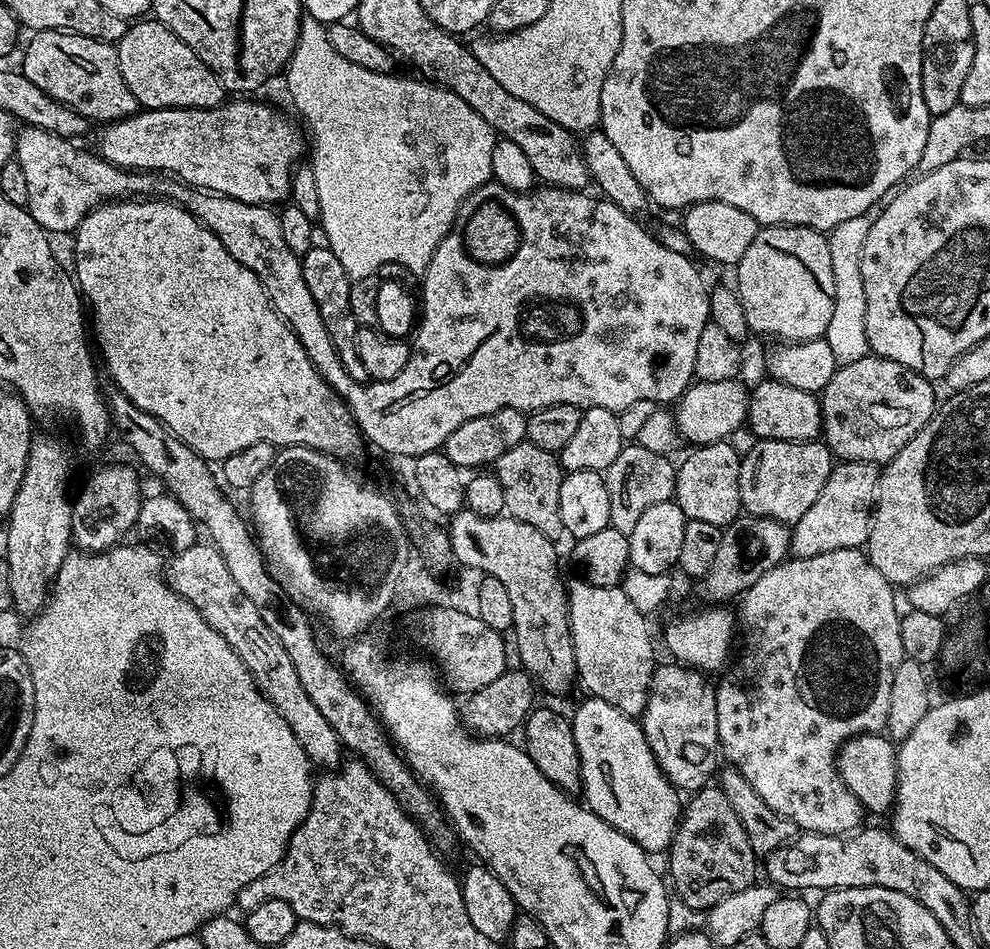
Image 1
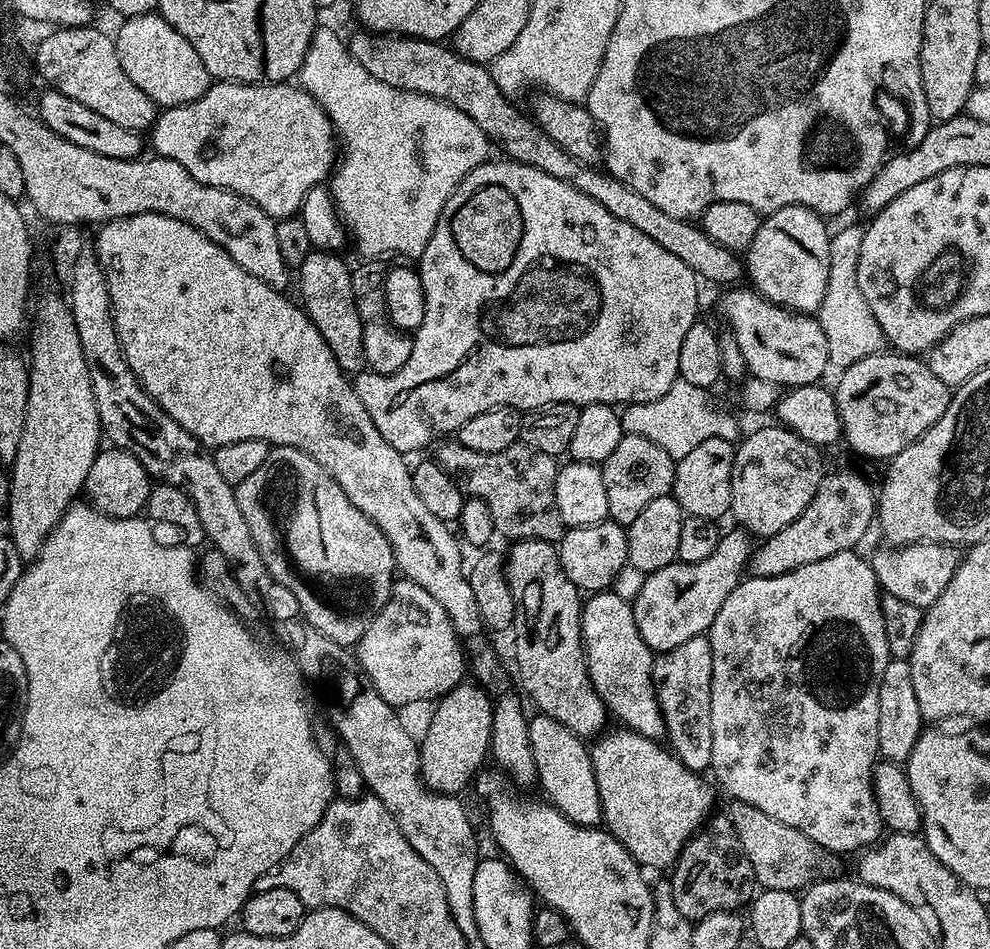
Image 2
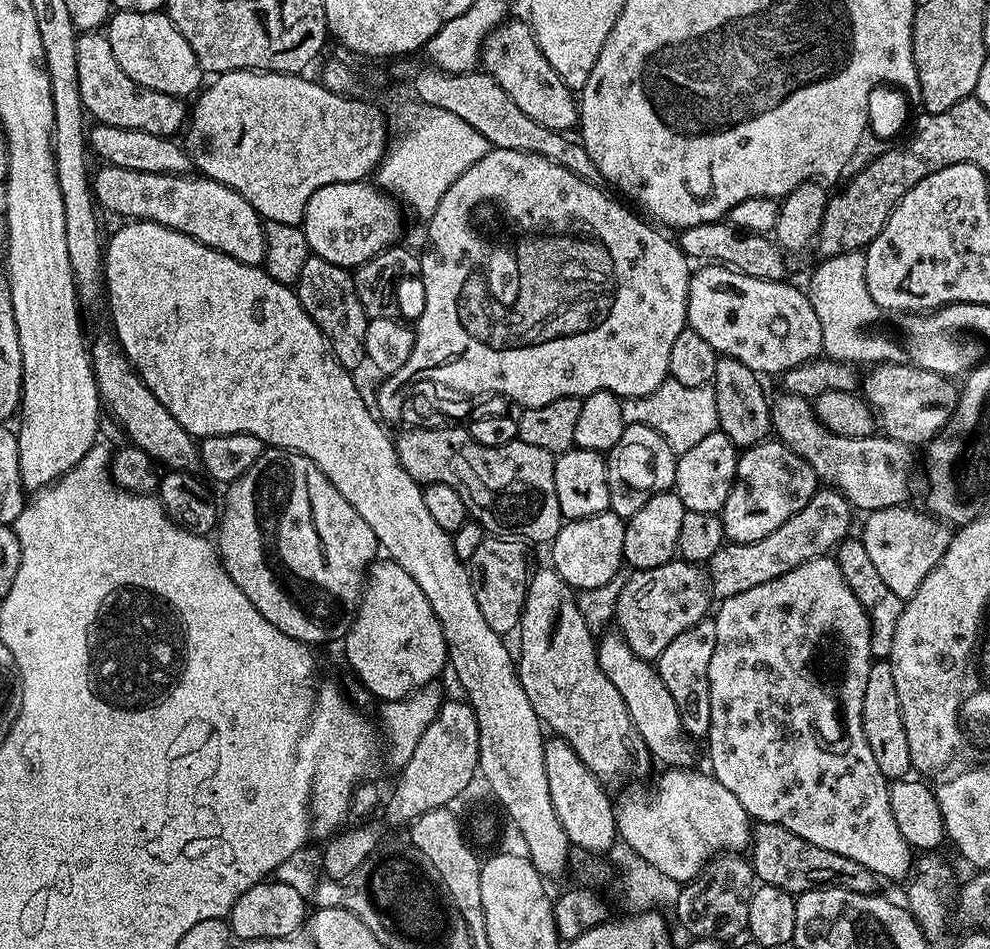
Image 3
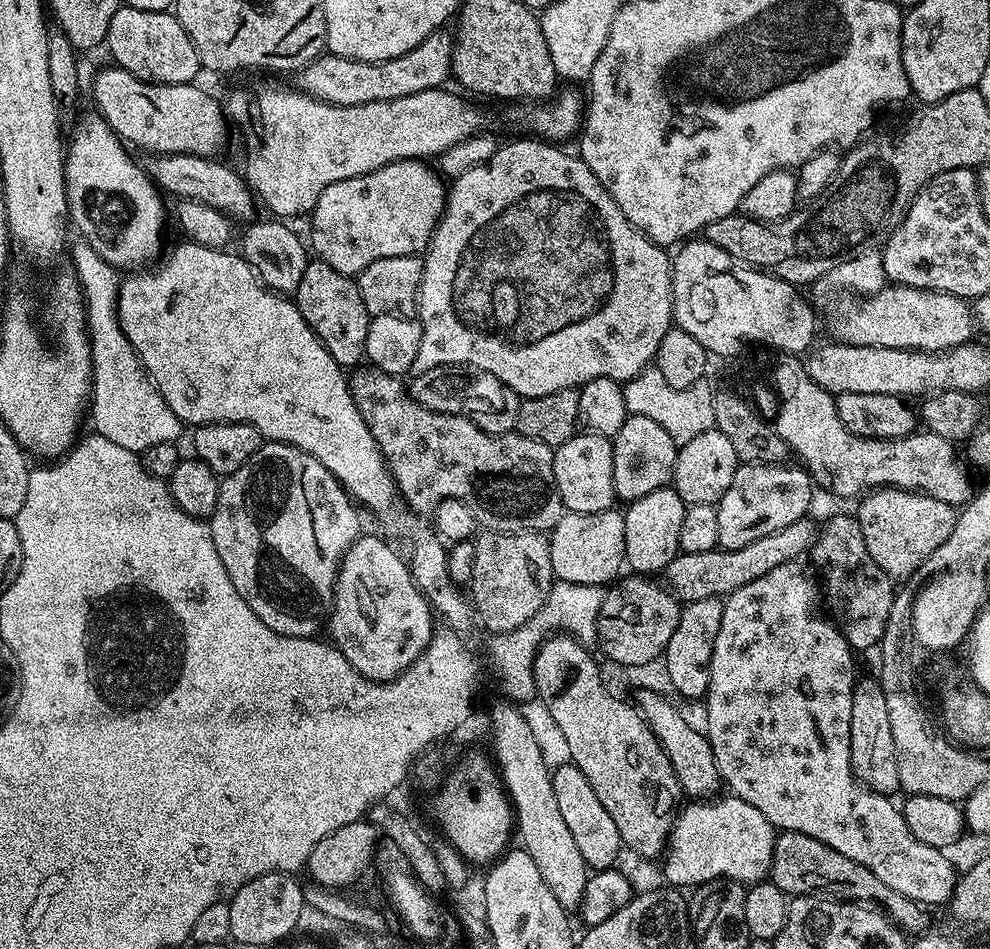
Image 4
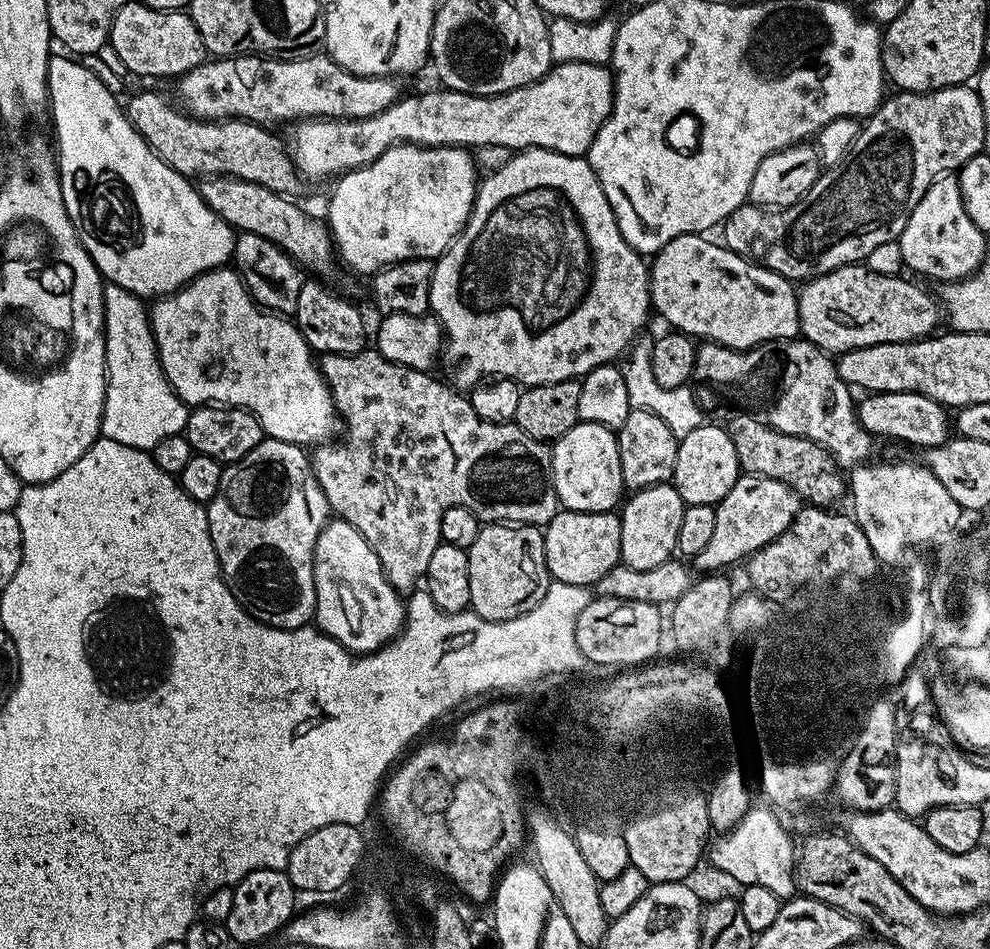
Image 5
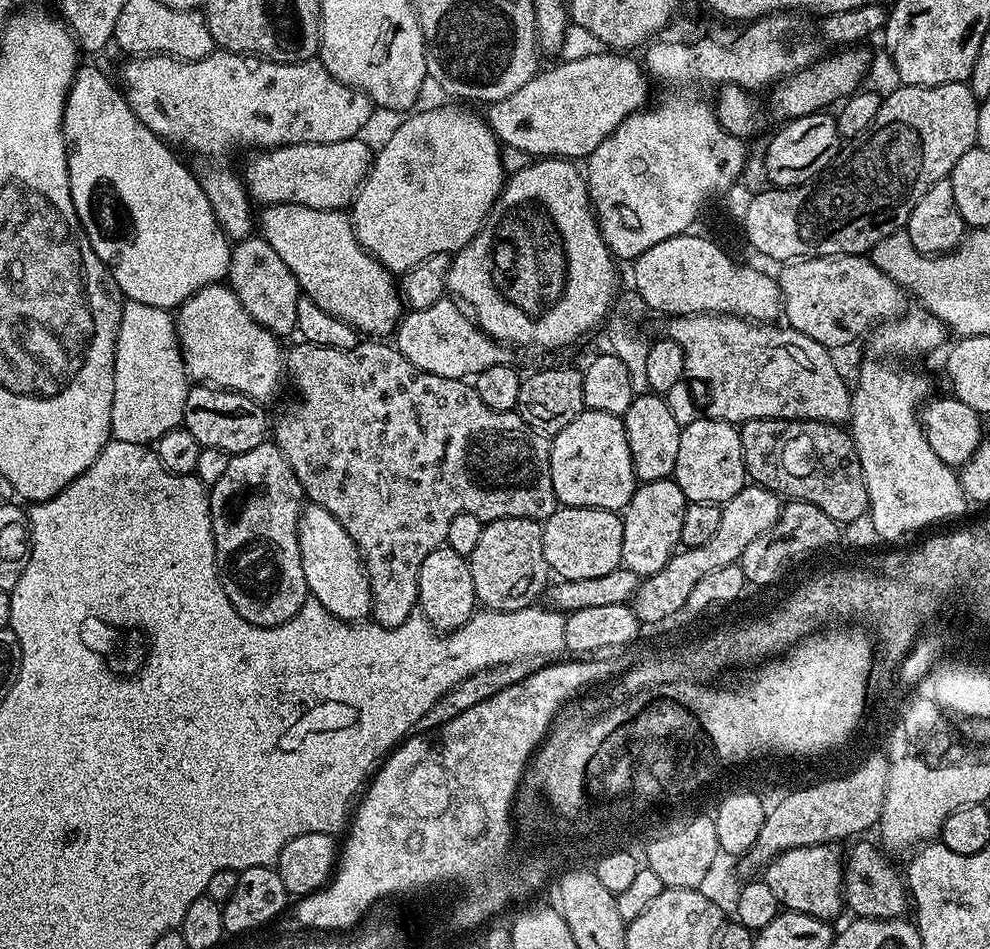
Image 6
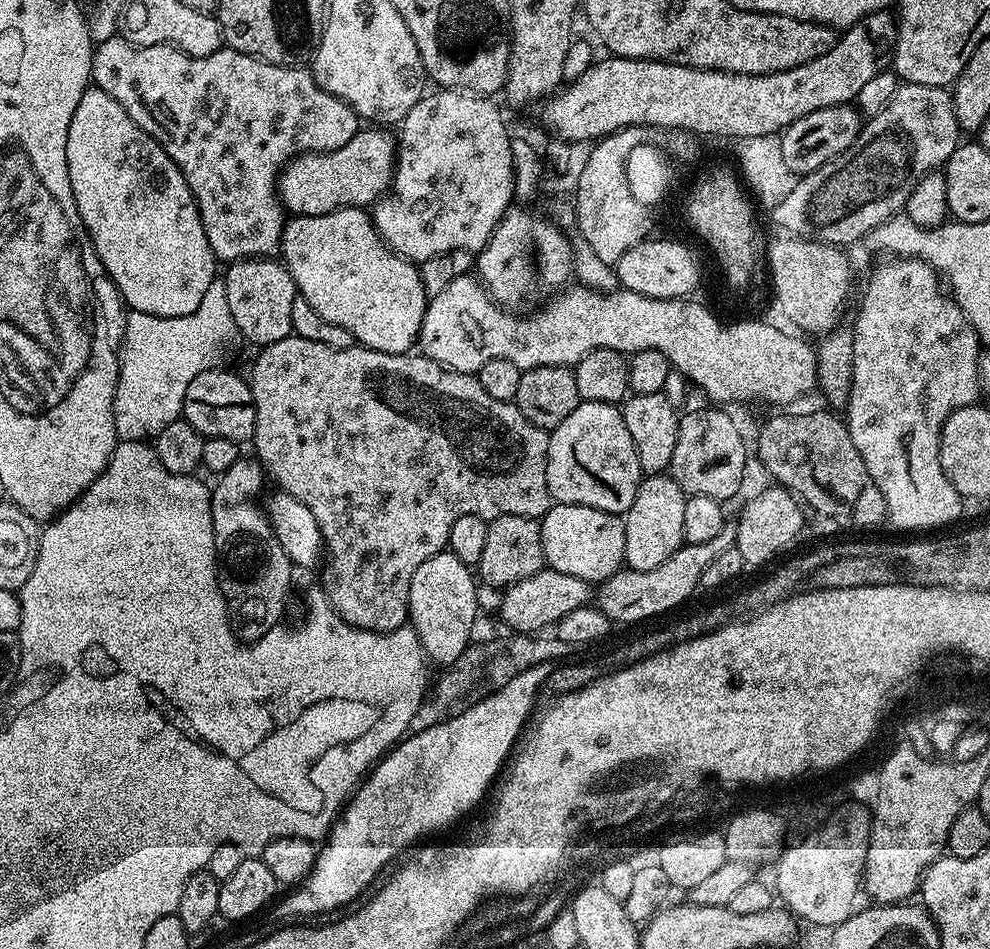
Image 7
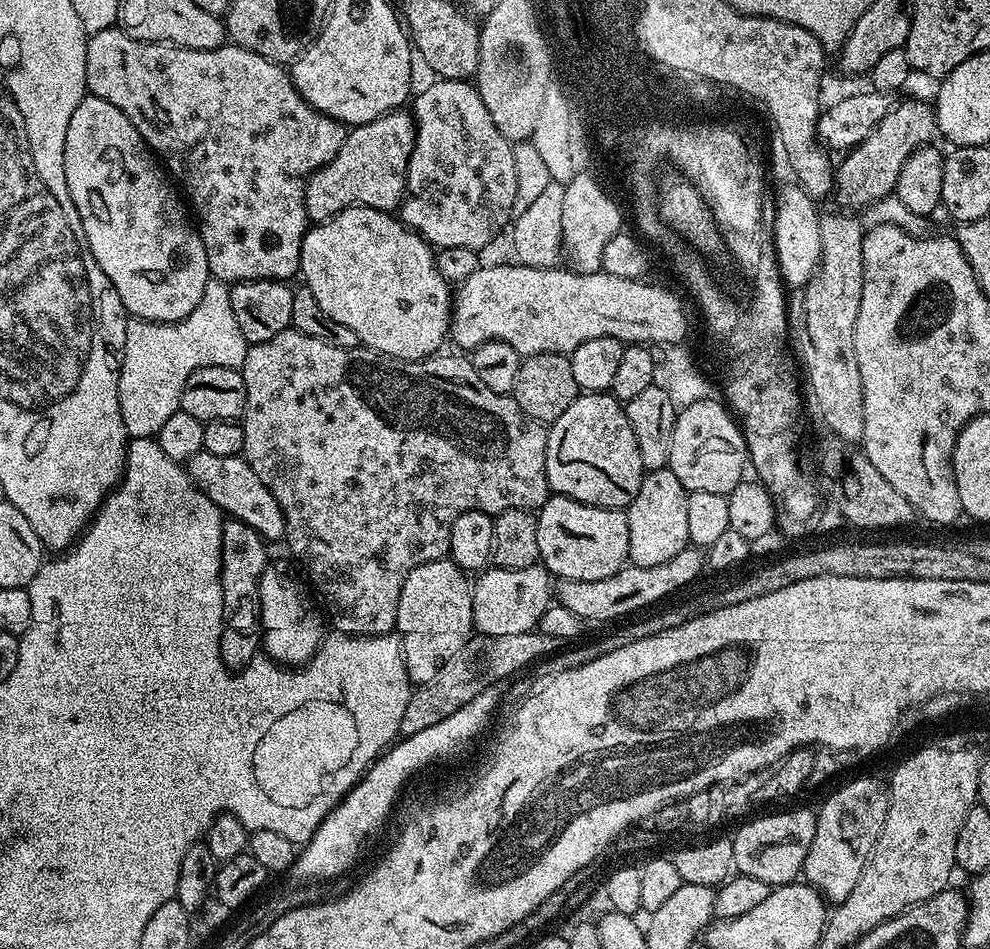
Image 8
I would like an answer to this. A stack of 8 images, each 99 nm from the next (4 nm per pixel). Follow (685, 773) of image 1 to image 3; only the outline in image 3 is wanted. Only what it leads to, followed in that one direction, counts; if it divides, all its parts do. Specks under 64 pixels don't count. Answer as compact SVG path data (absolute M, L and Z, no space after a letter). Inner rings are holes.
M715 619L698 621L690 630L682 630L666 650L655 661L654 667L660 673L666 690L674 700L674 706L682 720L684 731L693 738L707 737L710 730L710 657L714 655L714 642L718 642Z

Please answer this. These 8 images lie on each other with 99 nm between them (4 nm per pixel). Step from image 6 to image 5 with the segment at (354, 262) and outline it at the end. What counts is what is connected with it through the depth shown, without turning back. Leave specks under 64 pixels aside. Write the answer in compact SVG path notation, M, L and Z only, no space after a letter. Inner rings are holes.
M214 176L205 179L199 185L200 197L228 225L240 232L262 234L270 242L274 242L287 256L291 256L301 269L312 274L328 272L334 264L334 241L323 219L315 220L308 212L303 212L292 198L279 196L274 190L266 190L266 186L258 186L254 182L233 180L230 176Z

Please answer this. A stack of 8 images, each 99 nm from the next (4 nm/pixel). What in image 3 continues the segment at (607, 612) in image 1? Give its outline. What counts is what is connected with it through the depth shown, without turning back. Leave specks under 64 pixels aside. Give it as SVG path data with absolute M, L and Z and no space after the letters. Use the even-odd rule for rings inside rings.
M619 631L610 632L601 635L596 645L598 666L602 674L610 678L618 694L622 694L622 702L626 702L626 710L630 710L630 718L634 718L634 726L638 726L638 734L642 734L642 742L646 742L653 761L657 765L664 764L660 766L665 769L692 768L696 760L697 741L684 731L670 690L666 690L666 682L662 682L660 673L649 661L638 658L638 654L630 650Z

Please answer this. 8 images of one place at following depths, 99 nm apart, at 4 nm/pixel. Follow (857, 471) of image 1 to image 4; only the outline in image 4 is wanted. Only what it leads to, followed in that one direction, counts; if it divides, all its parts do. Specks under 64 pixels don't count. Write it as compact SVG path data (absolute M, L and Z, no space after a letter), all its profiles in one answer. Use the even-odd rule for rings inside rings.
M805 518L798 522L790 522L790 526L782 526L782 530L774 530L774 534L766 534L766 538L758 538L747 546L742 546L742 550L726 550L717 546L714 550L705 550L702 554L680 552L668 563L667 587L681 602L711 596L727 598L734 590L742 590L746 582L754 582L762 578L762 574L770 574L774 566L799 561L800 555L803 552L805 555L811 549L817 531L818 524L815 524L812 518Z

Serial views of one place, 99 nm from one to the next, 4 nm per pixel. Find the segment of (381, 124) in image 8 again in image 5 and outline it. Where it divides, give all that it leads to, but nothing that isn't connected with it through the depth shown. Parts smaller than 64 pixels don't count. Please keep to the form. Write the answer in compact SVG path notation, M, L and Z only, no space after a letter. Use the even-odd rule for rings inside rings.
M140 92L126 100L128 121L166 166L189 178L230 176L266 186L266 190L274 190L285 198L297 195L302 177L285 143L272 133L275 131L248 120L202 120L173 104L160 92Z

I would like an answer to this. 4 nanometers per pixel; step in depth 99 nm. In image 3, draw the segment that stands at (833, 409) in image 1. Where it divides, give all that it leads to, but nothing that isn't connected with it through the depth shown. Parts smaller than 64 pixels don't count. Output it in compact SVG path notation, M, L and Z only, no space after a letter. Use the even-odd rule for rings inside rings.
M877 364L868 377L863 377L862 395L876 413L879 431L896 444L927 445L940 432L954 414L960 394L949 377L918 368L915 364Z

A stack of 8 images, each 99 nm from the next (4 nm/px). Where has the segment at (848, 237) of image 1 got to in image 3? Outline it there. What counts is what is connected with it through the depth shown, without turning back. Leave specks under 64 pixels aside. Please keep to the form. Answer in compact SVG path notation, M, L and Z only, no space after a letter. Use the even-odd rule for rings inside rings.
M863 251L843 252L837 256L830 256L819 261L821 264L812 272L808 280L806 291L810 306L814 306L814 314L818 314L818 322L822 325L823 355L831 360L841 360L844 364L858 365L868 364L907 364L908 353L899 339L887 336L876 323L882 317L882 310L870 298L870 290L866 290L866 258Z

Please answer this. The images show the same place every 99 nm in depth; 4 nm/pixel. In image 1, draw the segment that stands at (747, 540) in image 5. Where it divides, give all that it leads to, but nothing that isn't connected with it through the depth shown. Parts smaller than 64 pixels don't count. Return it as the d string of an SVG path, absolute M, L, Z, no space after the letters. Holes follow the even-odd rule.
M762 440L749 453L740 457L740 473L738 474L738 494L740 507L749 516L774 518L780 524L789 526L798 522L806 510L822 494L822 486L826 486L826 478L830 478L834 467L834 457L827 444L815 440Z

